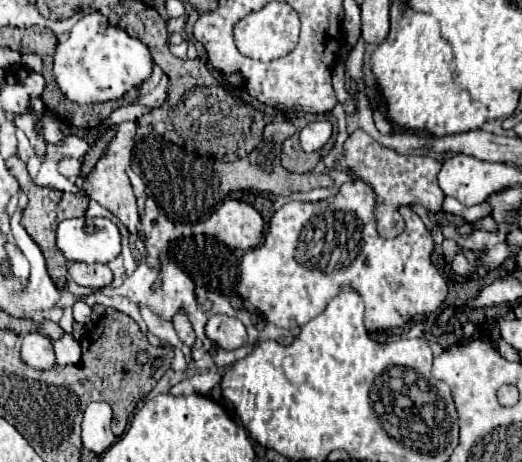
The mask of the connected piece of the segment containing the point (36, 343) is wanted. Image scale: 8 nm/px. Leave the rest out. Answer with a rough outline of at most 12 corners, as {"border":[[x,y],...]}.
{"border":[[23,335],[21,359],[39,371],[55,365],[51,339]]}

